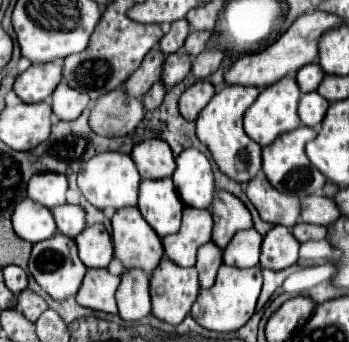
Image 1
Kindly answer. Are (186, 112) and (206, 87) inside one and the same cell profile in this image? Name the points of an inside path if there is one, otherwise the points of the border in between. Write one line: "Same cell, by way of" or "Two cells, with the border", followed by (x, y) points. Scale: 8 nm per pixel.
Same cell, by way of (204, 98)

